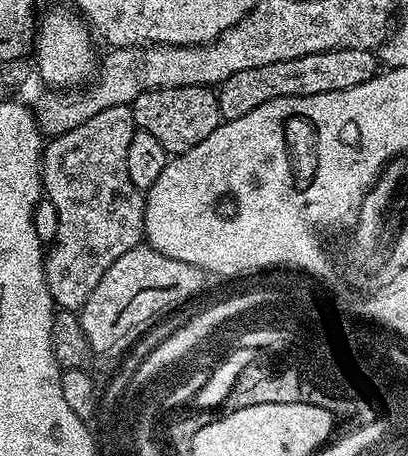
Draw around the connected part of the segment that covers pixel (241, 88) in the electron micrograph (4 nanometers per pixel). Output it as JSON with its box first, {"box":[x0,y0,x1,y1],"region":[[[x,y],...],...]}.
{"box":[218,50,381,120],"region":[[[329,50],[321,54],[305,54],[289,62],[269,62],[269,66],[253,66],[253,70],[241,70],[218,85],[219,114],[223,120],[241,118],[249,110],[257,110],[273,98],[286,96],[308,96],[325,94],[333,90],[349,90],[369,82],[380,71],[381,64],[374,51],[365,50]]]}

